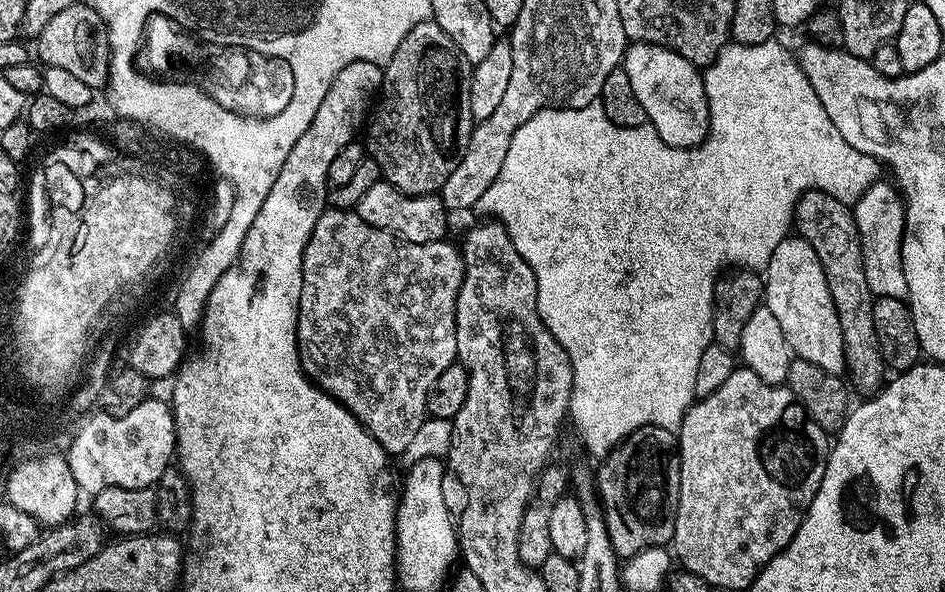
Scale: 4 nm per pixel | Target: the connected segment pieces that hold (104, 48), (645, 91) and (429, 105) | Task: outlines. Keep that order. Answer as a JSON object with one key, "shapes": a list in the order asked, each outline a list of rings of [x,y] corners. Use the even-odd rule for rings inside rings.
{"shapes":[[[[77,2],[68,9],[62,10],[60,14],[55,15],[35,41],[36,48],[40,51],[41,61],[39,60],[39,63],[41,65],[70,70],[70,74],[76,72],[74,78],[86,82],[86,86],[90,86],[93,90],[100,90],[100,87],[107,82],[108,75],[110,75],[108,67],[109,43],[104,21],[88,2],[84,2],[84,4]]],[[[633,43],[625,51],[622,67],[630,78],[630,86],[634,86],[634,96],[646,111],[651,127],[665,142],[673,144],[675,148],[691,148],[701,143],[702,134],[707,133],[709,128],[709,104],[701,73],[690,61],[681,60],[677,52],[670,52],[657,44]],[[640,56],[653,56],[656,60],[640,60]]],[[[429,18],[413,24],[410,34],[402,38],[398,50],[394,50],[383,69],[384,82],[375,105],[376,117],[373,118],[372,129],[368,132],[367,155],[378,162],[381,177],[407,196],[430,196],[439,193],[446,178],[450,178],[450,174],[458,170],[470,146],[474,127],[470,110],[472,68],[456,49],[446,30],[442,30],[442,26]]]]}

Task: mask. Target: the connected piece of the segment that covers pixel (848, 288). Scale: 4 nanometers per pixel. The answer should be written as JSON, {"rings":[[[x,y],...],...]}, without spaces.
{"rings":[[[809,190],[803,192],[796,201],[794,228],[800,239],[814,250],[816,263],[822,266],[824,287],[830,290],[832,311],[838,314],[843,344],[842,360],[846,368],[848,364],[847,379],[851,387],[855,391],[857,388],[860,392],[868,392],[864,394],[879,392],[886,380],[886,365],[878,346],[878,334],[874,330],[874,297],[866,282],[862,246],[853,209],[838,202],[838,198],[830,194]]]}

